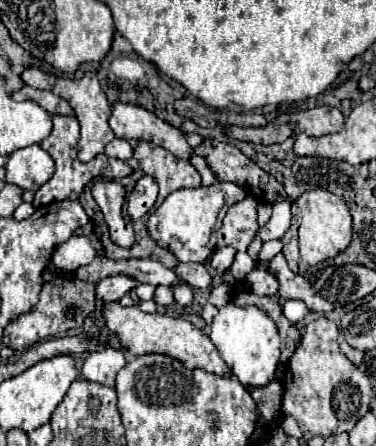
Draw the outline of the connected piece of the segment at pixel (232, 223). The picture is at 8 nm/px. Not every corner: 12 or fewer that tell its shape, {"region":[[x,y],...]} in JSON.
{"region":[[254,198],[228,208],[218,248],[246,252],[258,232]]}

